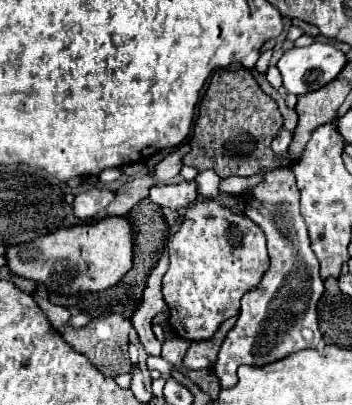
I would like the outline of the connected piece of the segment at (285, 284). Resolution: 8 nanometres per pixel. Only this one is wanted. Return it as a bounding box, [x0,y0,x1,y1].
[214,168,324,388]

